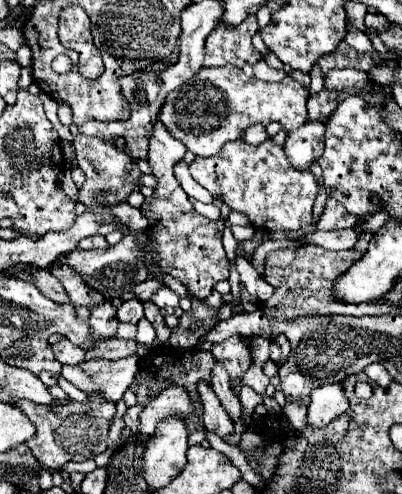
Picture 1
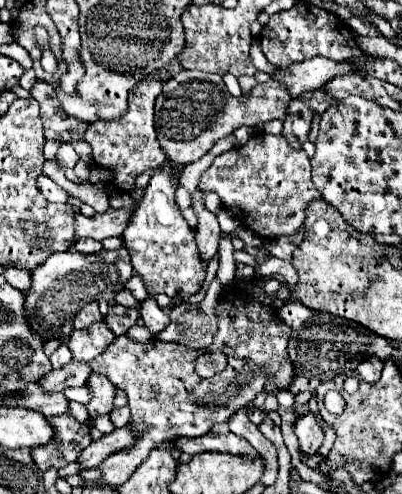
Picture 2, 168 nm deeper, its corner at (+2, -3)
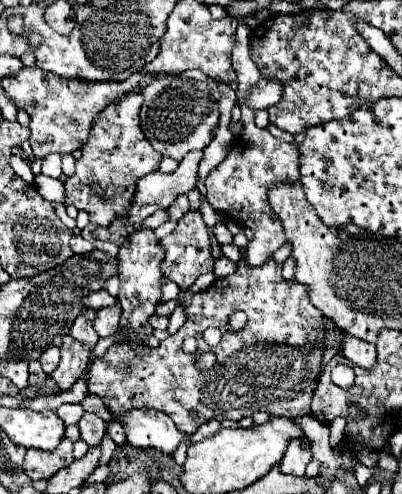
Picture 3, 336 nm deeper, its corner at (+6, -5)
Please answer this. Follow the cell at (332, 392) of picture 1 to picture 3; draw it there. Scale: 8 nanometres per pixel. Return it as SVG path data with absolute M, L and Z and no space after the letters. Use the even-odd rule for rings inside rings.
M292 439L288 445L288 451L280 463L280 471L284 475L294 475L294 477L304 477L306 465L310 463L312 455L308 449L302 449L302 443L298 439Z

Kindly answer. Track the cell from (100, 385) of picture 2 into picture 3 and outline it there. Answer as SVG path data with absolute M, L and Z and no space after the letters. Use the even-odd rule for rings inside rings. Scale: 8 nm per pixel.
M86 413L82 417L82 421L78 423L78 427L80 427L80 439L86 441L90 447L100 445L100 439L106 433L104 421L98 415L94 415L94 413Z

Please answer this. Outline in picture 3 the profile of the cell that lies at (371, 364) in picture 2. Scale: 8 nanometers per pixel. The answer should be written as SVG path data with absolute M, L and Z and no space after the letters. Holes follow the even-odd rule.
M346 335L342 339L342 355L346 359L350 359L352 363L364 367L364 369L372 369L374 367L374 361L376 361L376 347L372 343L366 343L358 337L352 337L352 335Z

